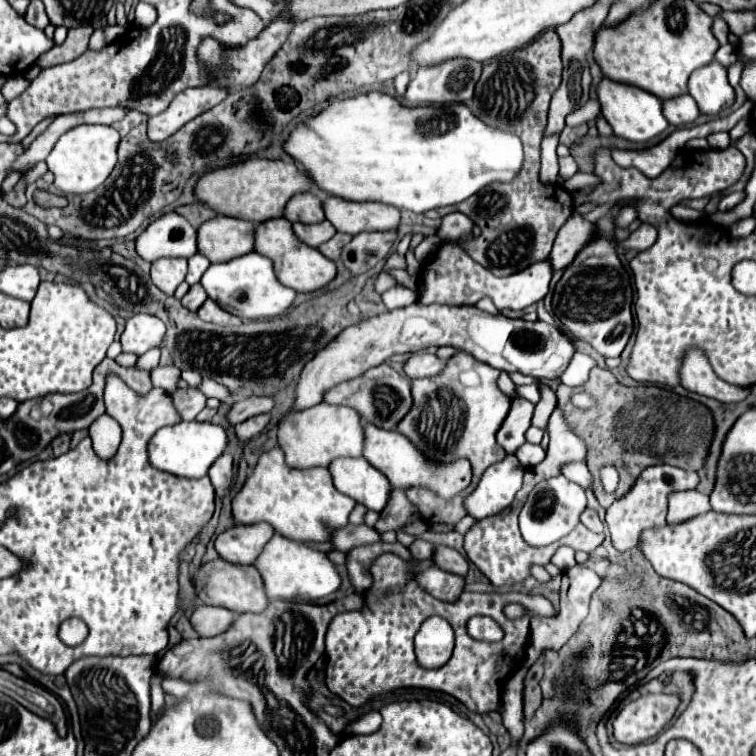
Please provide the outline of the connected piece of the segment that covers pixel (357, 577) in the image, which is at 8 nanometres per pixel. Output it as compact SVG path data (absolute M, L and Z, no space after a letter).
M377 542L377 544L365 544L361 548L353 548L347 552L347 560L345 560L345 566L347 566L347 576L349 576L349 582L351 586L363 594L365 588L371 586L371 576L369 576L369 566L373 562L373 558L377 558L379 554L383 552L395 552L399 554L401 558L405 560L411 560L411 554L409 550L399 544L399 542L393 542L393 544L387 544L387 542Z

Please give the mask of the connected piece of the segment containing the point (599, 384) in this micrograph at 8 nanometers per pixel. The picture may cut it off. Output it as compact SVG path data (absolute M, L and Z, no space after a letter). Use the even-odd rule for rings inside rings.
M593 368L581 390L597 400L593 408L575 408L569 402L573 388L565 384L559 384L555 392L557 406L563 410L569 428L583 436L589 448L585 462L593 476L593 492L603 508L629 492L647 466L669 464L683 470L703 468L713 438L713 416L703 404L657 386L623 386L607 368ZM605 464L613 464L619 470L619 488L613 494L595 488L599 486L599 468Z

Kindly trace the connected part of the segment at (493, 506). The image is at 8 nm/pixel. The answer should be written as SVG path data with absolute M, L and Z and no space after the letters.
M513 454L485 470L477 488L465 498L465 510L475 520L493 516L505 510L523 482L523 466Z

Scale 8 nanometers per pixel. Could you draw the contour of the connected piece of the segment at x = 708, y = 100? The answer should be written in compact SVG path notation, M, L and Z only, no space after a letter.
M715 60L689 76L689 94L703 114L719 114L735 102L735 92L727 82L727 70Z

